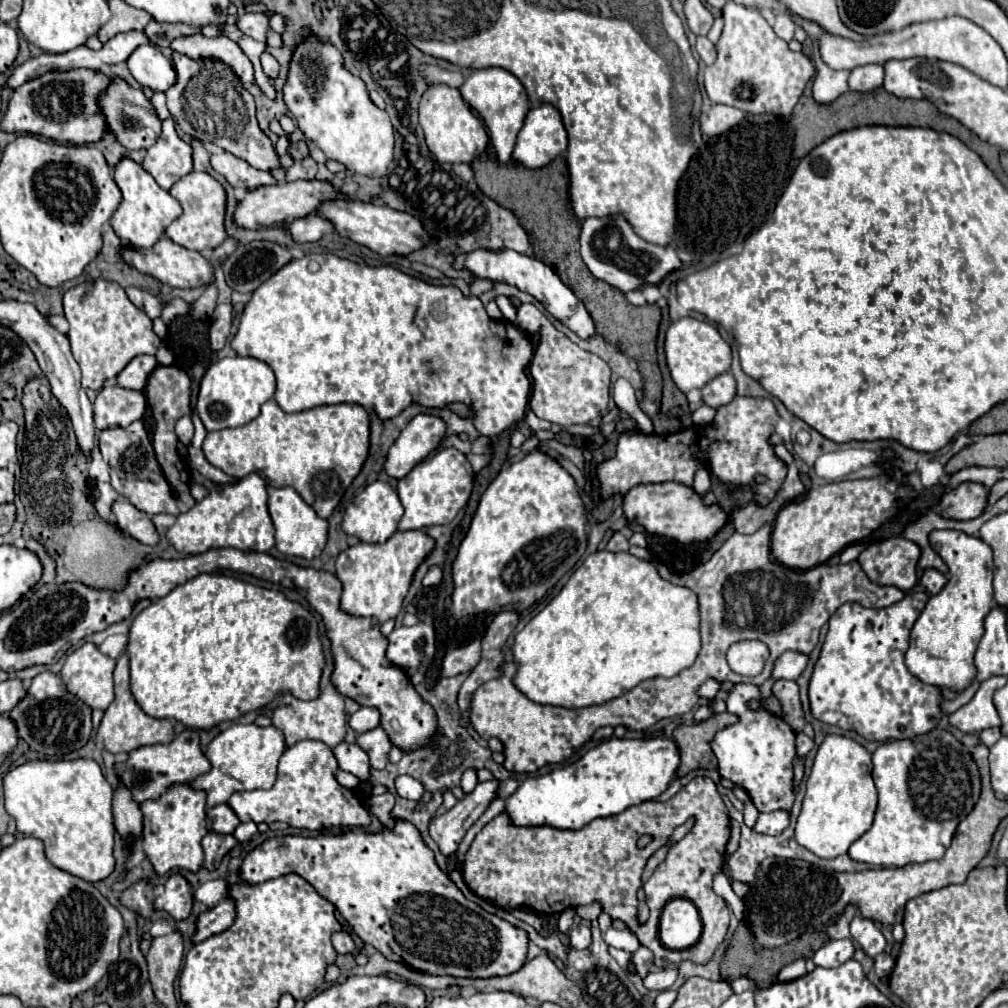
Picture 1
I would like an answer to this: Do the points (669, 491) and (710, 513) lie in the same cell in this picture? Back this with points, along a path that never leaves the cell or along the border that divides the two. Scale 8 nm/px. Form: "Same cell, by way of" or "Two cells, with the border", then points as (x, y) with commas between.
Same cell, by way of (684, 505)

